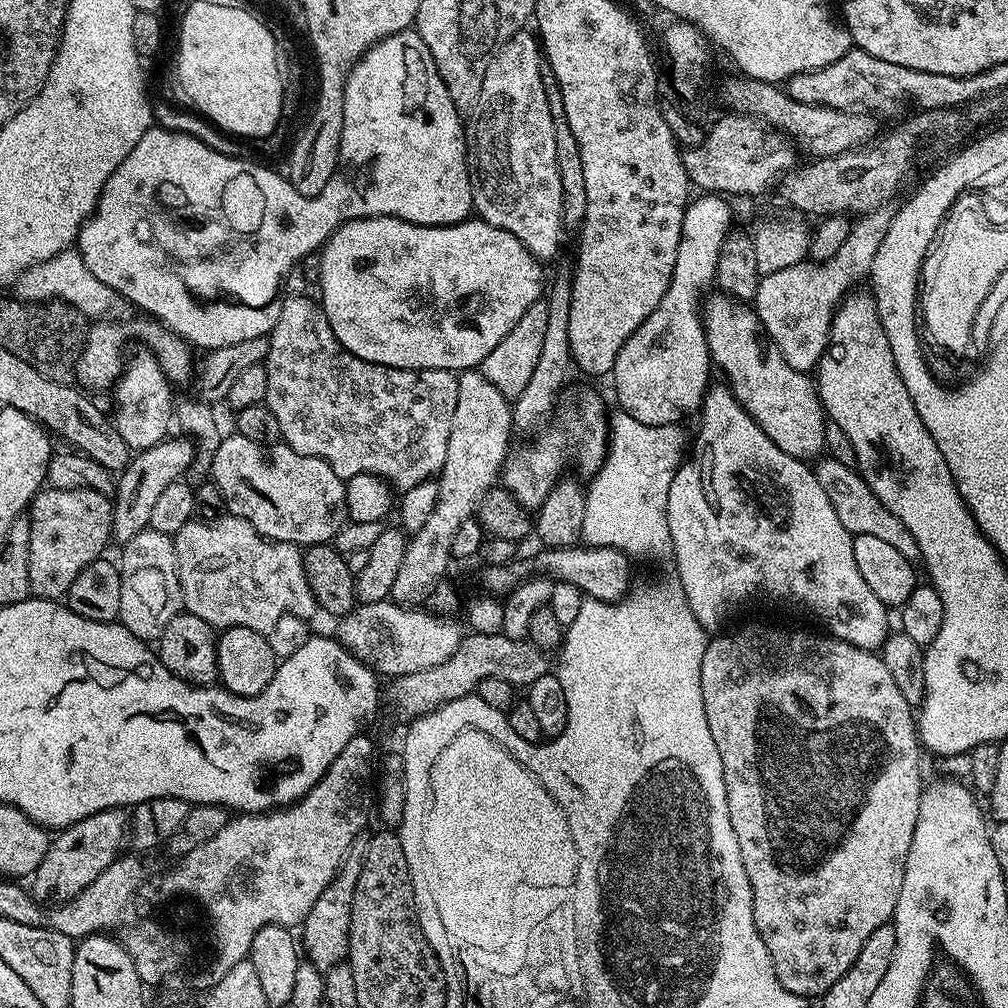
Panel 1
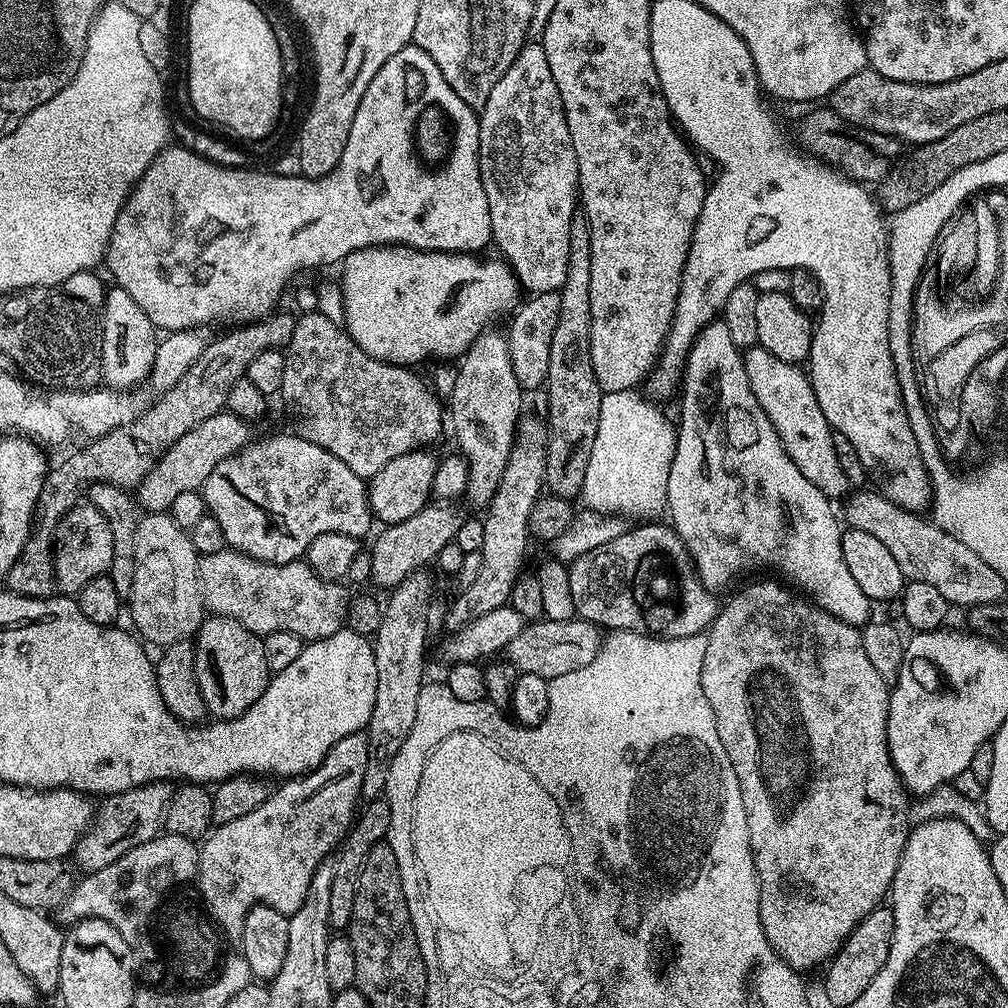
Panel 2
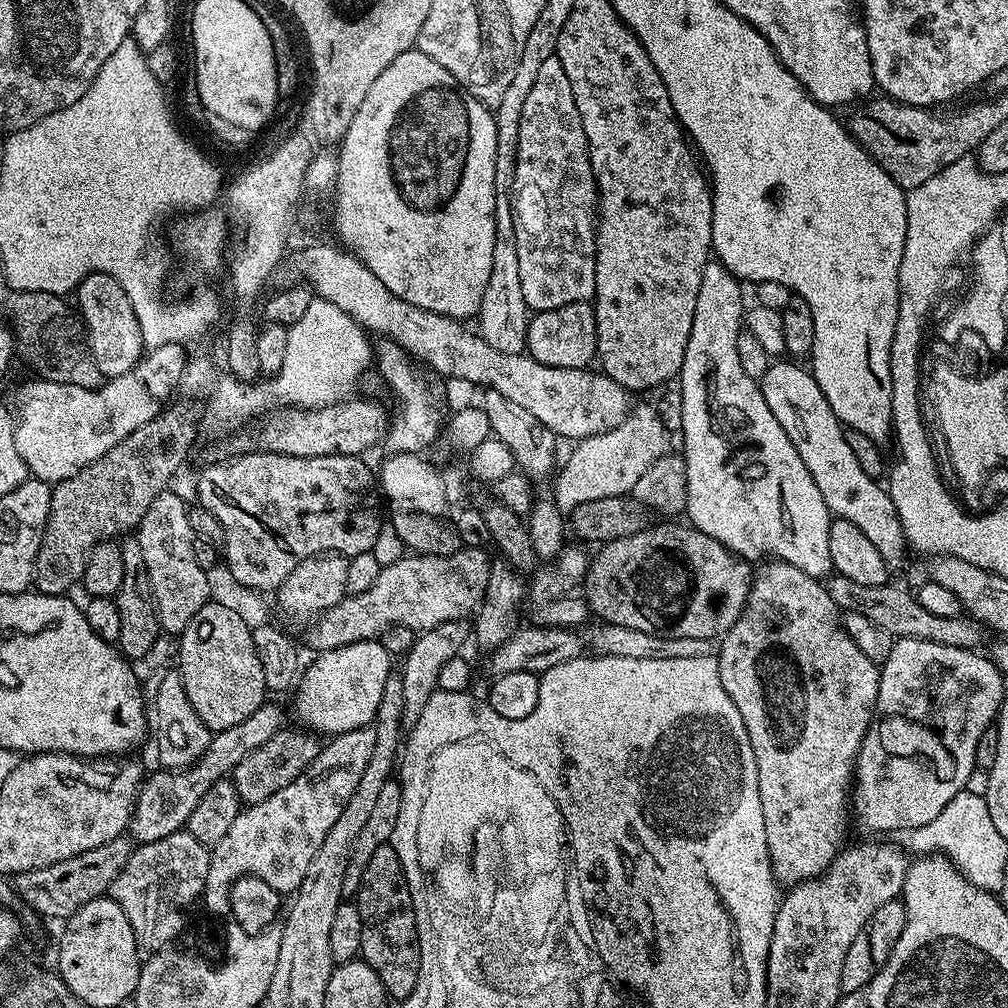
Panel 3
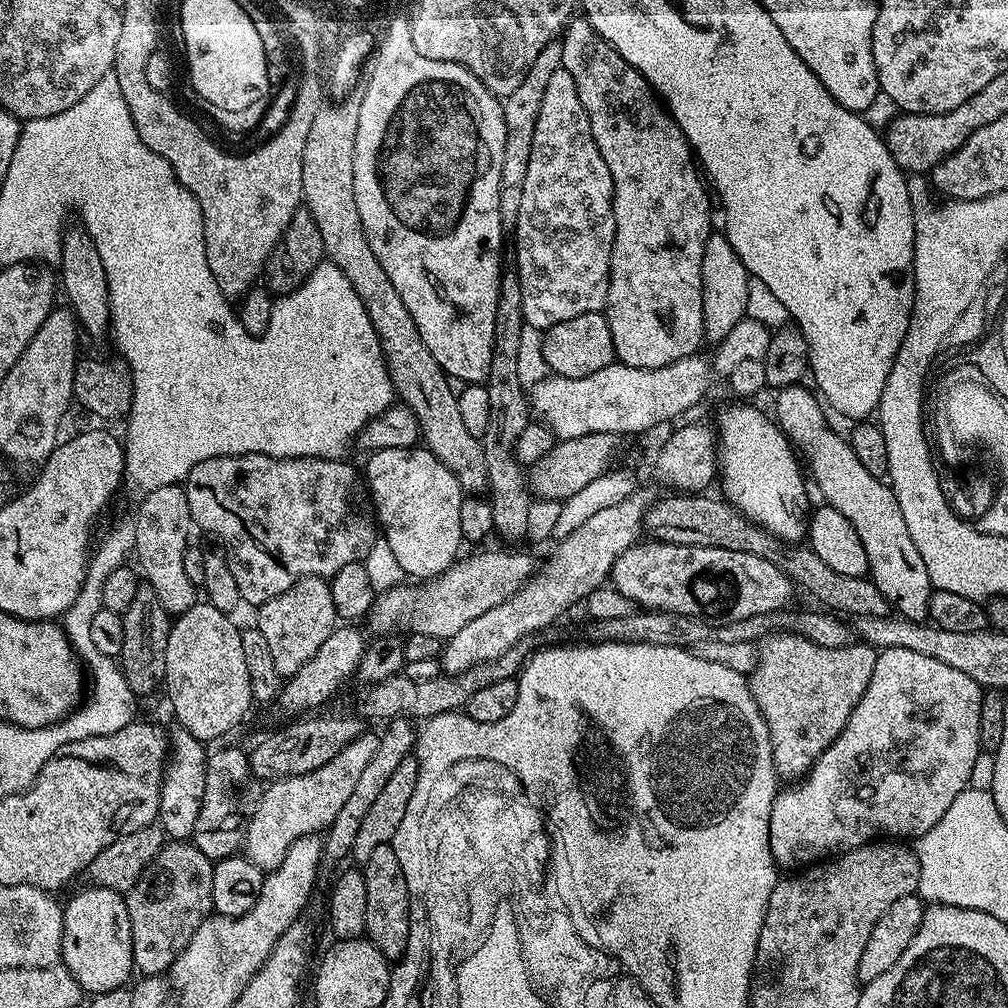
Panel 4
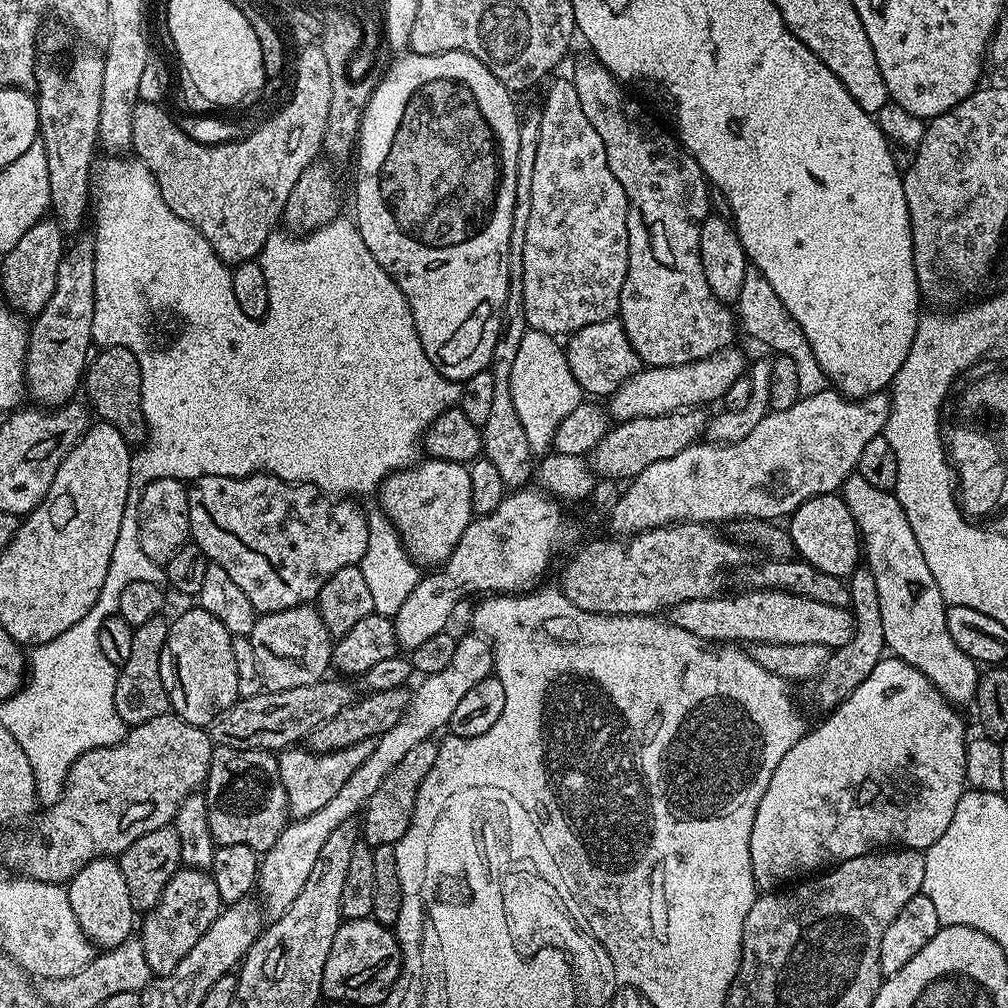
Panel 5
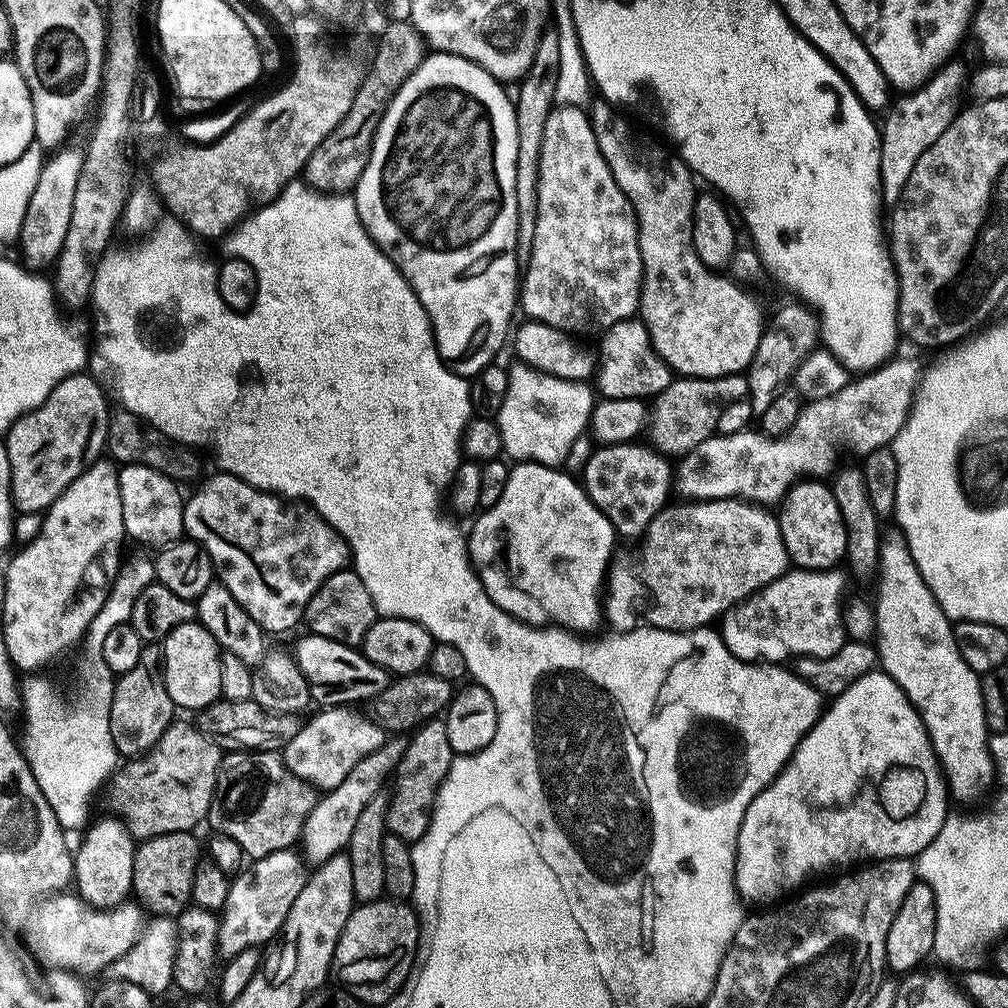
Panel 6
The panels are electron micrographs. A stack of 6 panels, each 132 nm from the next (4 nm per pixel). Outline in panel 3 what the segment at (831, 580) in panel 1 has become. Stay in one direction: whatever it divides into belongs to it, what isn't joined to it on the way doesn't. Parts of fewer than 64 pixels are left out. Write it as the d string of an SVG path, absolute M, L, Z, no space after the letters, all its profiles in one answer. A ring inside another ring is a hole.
M709 259L706 270L702 270L702 286L698 286L698 302L694 302L694 326L690 326L690 342L686 342L686 354L682 358L682 366L678 377L678 385L680 384L680 432L684 435L684 449L682 455L686 462L686 520L691 527L696 528L702 534L710 534L710 538L714 538L718 542L722 542L722 546L726 546L733 556L739 556L741 560L749 562L759 561L761 558L775 558L782 562L790 562L790 566L798 566L798 570L802 570L806 574L817 578L824 578L832 572L832 563L830 562L830 526L833 522L833 515L828 511L826 502L822 502L822 493L818 491L818 486L814 486L814 478L810 478L810 470L806 470L806 462L802 462L802 458L798 458L798 450L794 450L794 442L790 442L790 438L786 434L786 430L782 430L782 426L778 426L778 418L774 418L774 414L770 414L770 406L766 406L766 398L762 398L762 390L757 380L750 378L746 374L746 370L742 370L742 365L738 359L738 334L742 331L742 325L746 320L746 303L744 304L744 292L741 281L736 276L726 270L726 266L722 266L719 260Z

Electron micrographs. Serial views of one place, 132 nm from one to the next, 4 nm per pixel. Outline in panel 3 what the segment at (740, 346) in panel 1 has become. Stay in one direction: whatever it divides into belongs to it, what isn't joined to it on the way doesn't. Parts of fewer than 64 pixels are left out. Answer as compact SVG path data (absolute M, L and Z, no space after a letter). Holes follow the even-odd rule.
M780 358L768 367L766 374L758 382L762 390L762 398L766 398L766 406L770 406L770 414L778 418L778 426L782 426L790 442L794 442L794 450L798 450L798 458L806 462L806 470L810 470L810 478L814 478L814 486L818 486L818 491L822 493L822 502L826 502L828 511L837 520L854 522L854 526L858 526L858 530L862 530L862 534L866 534L866 538L874 542L874 547L878 549L878 554L882 554L889 570L896 570L903 566L910 550L904 539L904 527L900 525L900 519L894 510L894 502L888 497L888 489L880 484L879 479L864 473L862 466L858 466L850 445L846 443L844 425L836 417L834 410L830 410L830 402L826 402L826 394L822 394L811 371L800 364L803 363Z

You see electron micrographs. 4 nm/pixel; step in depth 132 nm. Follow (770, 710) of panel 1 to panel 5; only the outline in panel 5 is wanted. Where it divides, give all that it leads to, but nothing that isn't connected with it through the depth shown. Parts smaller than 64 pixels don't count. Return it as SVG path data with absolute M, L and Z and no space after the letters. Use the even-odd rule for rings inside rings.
M861 566L852 572L848 581L854 587L850 606L855 618L855 632L848 643L833 651L822 675L815 681L816 704L824 710L836 708L846 698L850 698L850 694L854 694L862 682L866 682L870 670L874 670L874 666L878 666L878 662L886 656L882 634L882 606L879 605L878 586L875 585L873 572L867 566Z

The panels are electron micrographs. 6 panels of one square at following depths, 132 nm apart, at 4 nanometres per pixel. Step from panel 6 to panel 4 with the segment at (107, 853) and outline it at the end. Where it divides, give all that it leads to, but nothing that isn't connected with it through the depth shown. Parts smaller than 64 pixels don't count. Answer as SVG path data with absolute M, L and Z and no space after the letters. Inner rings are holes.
M84 886L69 904L63 905L64 933L60 959L85 993L123 988L133 979L132 931L128 901L114 890Z

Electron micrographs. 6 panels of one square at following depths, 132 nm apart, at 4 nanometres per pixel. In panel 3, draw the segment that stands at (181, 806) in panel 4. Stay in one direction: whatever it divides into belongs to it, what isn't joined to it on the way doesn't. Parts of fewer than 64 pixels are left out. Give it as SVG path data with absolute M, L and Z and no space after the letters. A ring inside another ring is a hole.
M172 670L161 678L156 693L150 696L150 712L150 732L156 735L156 756L160 759L161 769L187 770L204 757L214 733L198 714L194 714L194 706L190 706L190 698L186 698L179 671Z

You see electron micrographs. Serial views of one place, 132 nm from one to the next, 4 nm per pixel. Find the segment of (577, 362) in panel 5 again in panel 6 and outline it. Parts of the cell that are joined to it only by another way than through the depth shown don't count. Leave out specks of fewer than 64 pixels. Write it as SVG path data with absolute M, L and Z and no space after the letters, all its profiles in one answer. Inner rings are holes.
M633 318L618 322L607 328L599 340L600 356L598 352L594 384L601 397L647 401L649 398L662 394L662 390L670 386L674 373L668 363L654 350L643 320Z

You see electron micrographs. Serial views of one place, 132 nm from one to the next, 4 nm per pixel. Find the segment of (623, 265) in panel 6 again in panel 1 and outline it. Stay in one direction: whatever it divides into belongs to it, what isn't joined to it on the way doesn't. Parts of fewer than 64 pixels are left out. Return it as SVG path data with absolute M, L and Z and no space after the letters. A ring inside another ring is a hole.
M522 30L510 38L500 47L499 52L490 62L486 70L486 78L482 82L482 94L478 94L478 106L472 111L470 117L470 131L466 136L468 142L468 167L472 178L472 207L475 215L487 222L490 226L506 230L514 234L534 254L537 260L547 262L556 256L556 251L560 248L560 232L565 231L564 215L562 214L562 178L558 174L558 142L554 134L554 118L550 112L550 102L546 96L546 90L542 84L542 48L538 43L537 37L528 33L528 30Z

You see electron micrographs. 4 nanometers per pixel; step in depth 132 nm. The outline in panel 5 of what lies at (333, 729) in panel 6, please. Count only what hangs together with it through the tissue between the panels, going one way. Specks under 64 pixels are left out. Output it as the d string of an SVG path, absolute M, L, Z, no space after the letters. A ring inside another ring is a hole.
M376 740L366 742L354 742L354 746L346 746L346 750L334 750L333 752L313 752L304 746L293 746L283 749L279 753L280 777L282 786L286 786L286 798L288 799L288 811L293 817L309 816L314 810L322 810L338 790L342 790L344 783L370 758Z

